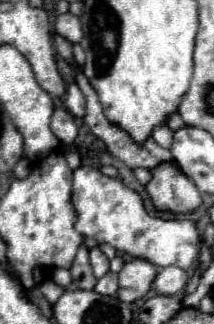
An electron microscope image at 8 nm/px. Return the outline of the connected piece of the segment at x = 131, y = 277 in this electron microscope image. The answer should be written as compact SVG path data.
M133 259L123 265L119 273L119 291L117 299L123 303L133 303L147 295L153 283L153 275L157 275L157 267L143 259Z

